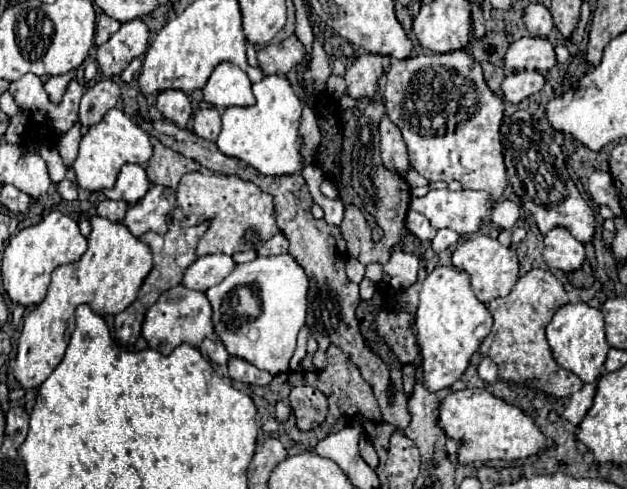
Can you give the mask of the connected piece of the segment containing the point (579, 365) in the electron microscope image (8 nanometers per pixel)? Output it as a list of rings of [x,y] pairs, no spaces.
[[[567,303],[559,307],[547,325],[547,341],[551,347],[551,353],[555,361],[575,373],[583,383],[595,383],[599,375],[603,373],[603,363],[609,353],[609,343],[605,339],[605,329],[603,329],[603,313],[595,307],[589,307],[587,303]]]

